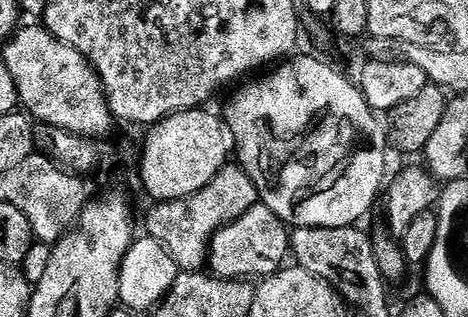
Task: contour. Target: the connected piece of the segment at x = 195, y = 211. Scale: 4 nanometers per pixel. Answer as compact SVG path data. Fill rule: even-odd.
M230 163L193 197L156 202L147 215L145 231L168 250L175 259L178 270L196 273L206 268L209 242L215 233L239 219L240 215L246 214L259 200L258 189L254 187L253 180L238 164Z

